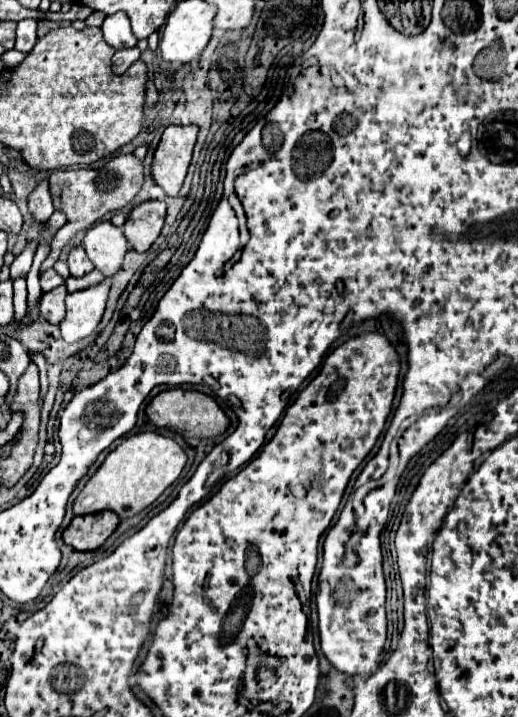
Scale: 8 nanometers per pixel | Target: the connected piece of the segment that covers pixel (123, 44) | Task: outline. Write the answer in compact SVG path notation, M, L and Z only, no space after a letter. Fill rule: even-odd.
M115 12L111 16L105 18L103 26L103 38L109 46L121 50L121 48L129 48L129 46L135 46L137 44L137 38L133 36L131 32L131 26L129 26L129 18L125 12Z

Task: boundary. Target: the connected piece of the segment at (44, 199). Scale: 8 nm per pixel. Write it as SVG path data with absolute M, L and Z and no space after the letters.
M47 180L39 182L27 196L27 206L29 212L33 216L33 220L37 224L47 222L47 218L53 214L53 204L51 204L51 196L49 196L49 188L47 188Z

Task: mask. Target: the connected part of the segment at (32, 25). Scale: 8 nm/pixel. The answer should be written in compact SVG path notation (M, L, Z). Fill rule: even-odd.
M27 18L27 20L17 22L15 50L25 52L25 54L33 50L35 42L37 42L37 26L39 26L39 20L35 20L35 18Z

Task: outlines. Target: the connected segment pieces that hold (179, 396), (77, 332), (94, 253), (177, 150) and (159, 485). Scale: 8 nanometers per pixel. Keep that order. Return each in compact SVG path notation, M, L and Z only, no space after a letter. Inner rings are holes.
M171 388L165 392L159 392L145 408L149 420L157 428L169 428L179 432L183 438L215 438L221 432L225 432L229 420L223 414L223 410L217 406L217 402L201 392L195 390L181 390L181 388Z
M105 278L101 284L95 284L87 290L79 290L73 294L67 294L67 316L59 324L61 328L61 338L69 344L79 342L87 338L99 324L103 312L105 312L105 302L109 294L111 278Z
M103 220L87 230L83 238L83 248L93 266L103 276L113 276L123 264L127 240L123 236L123 228L117 228L109 220Z
M167 126L161 142L153 154L151 178L165 190L167 196L177 196L187 174L195 138L199 128L191 126Z
M141 432L127 436L115 450L111 450L97 472L87 480L73 502L73 514L95 514L103 510L115 512L121 520L139 514L153 504L161 492L173 484L187 462L181 446L157 432Z

